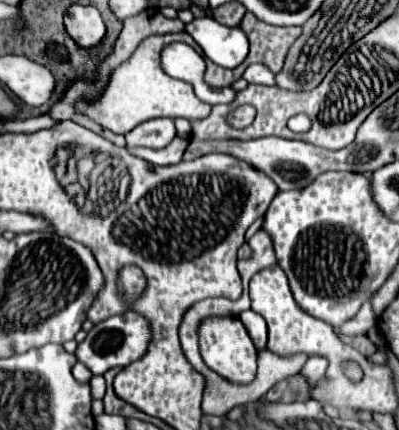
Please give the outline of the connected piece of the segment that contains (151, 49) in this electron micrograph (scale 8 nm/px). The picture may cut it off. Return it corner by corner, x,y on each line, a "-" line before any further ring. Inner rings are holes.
187,32
153,34
153,36
145,38
137,46
135,54
131,54
131,58
127,62
119,64
111,72
105,90
95,100
79,98
79,102
75,102
75,110
79,114
87,116
89,120
101,124
103,128
109,128
115,134
127,134
131,128
139,126
141,122
151,120
151,118
159,118
159,116
187,118
187,120
199,120
199,118
209,116
211,106
205,102
199,102
191,84
187,84
183,80
175,80
163,72
161,50
171,42
185,42
193,48
197,46
197,42

